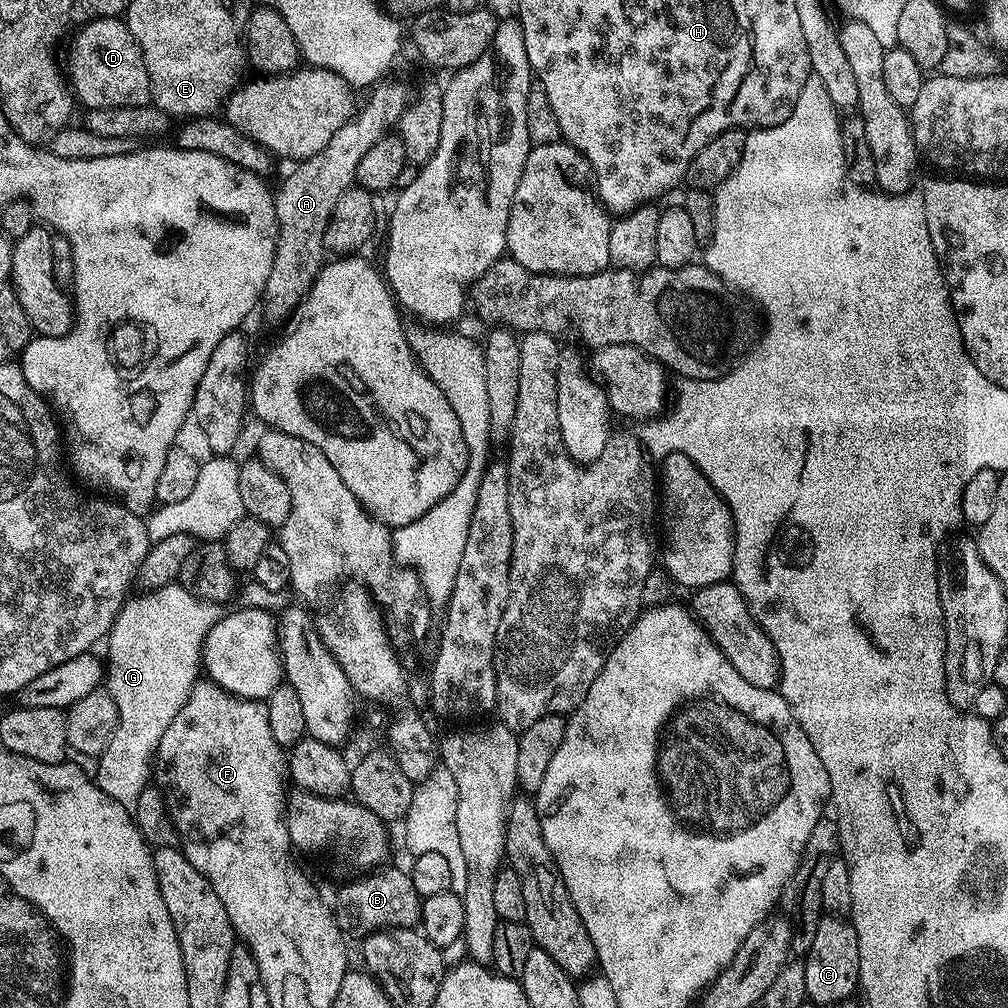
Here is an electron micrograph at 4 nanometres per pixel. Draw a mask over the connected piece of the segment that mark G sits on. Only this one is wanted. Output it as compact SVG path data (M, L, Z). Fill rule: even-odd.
M153 588L137 600L129 599L116 613L116 620L106 637L106 687L118 706L120 725L114 730L104 753L95 761L94 779L98 787L123 808L135 809L144 788L150 784L150 767L166 726L182 710L190 690L201 675L204 643L210 630L220 621L221 605L211 600L164 600L164 591Z

